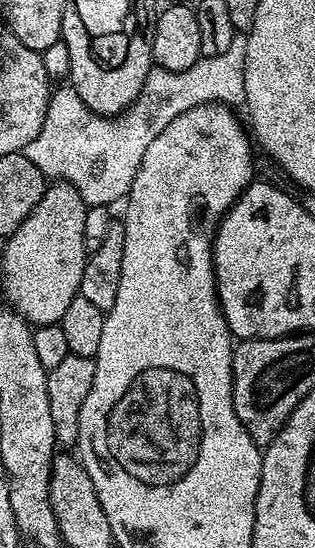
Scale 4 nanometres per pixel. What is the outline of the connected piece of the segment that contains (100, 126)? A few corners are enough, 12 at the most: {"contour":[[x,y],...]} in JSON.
{"contour":[[247,37],[153,65],[121,114],[71,85],[23,150],[84,205],[127,199],[154,136],[195,106],[244,106]]}

